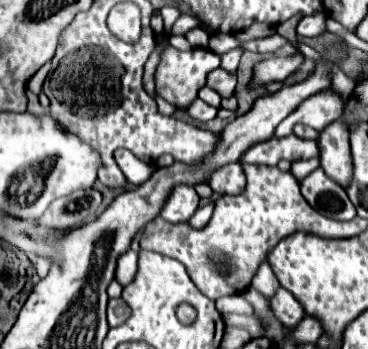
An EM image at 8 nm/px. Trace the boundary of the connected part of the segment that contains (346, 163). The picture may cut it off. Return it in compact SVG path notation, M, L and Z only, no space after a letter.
M342 120L332 122L320 132L320 168L336 180L342 188L352 182L352 152L348 142L348 128Z

